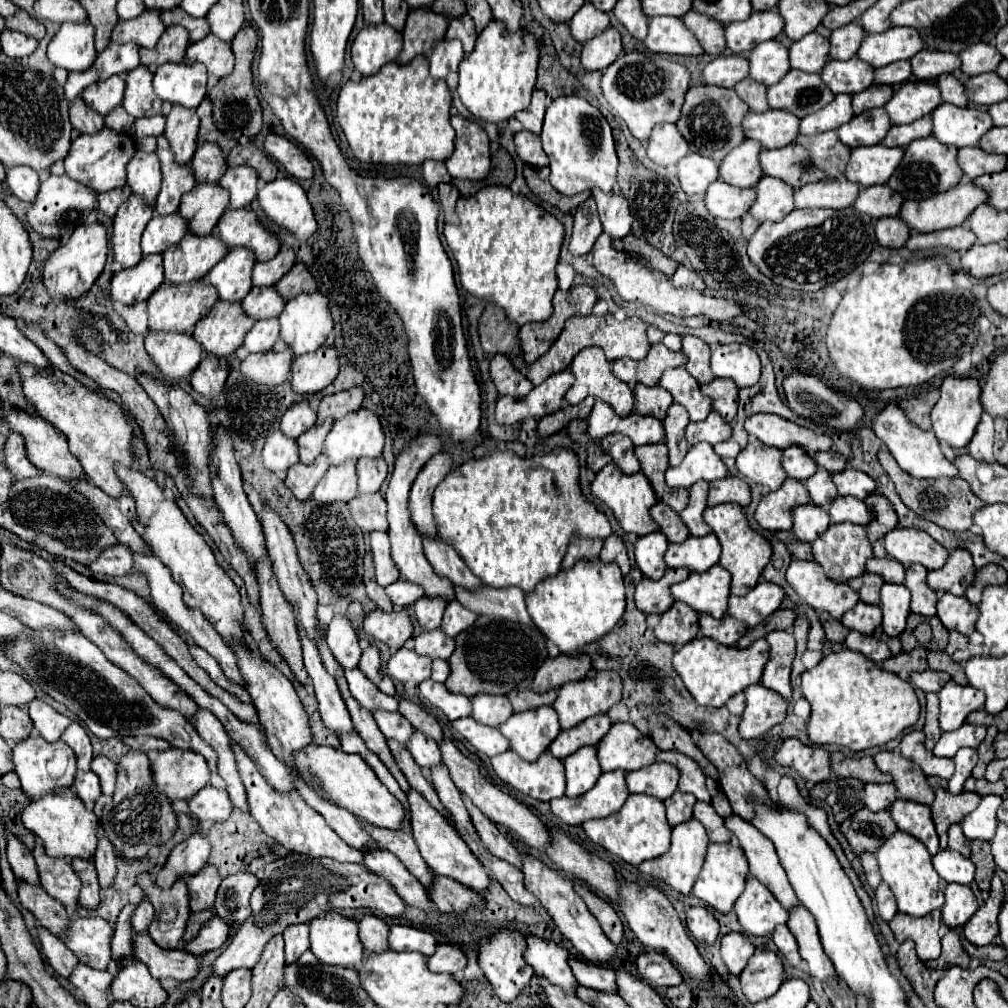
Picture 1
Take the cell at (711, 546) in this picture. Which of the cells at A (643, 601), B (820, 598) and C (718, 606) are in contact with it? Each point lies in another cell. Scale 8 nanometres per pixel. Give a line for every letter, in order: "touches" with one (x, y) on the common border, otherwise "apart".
A: touches (679, 568)
B: apart
C: touches (705, 570)

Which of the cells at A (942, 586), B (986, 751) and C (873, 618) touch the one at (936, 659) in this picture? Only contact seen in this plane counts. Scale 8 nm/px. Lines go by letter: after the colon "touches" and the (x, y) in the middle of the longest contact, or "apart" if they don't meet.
A: apart
B: apart
C: apart

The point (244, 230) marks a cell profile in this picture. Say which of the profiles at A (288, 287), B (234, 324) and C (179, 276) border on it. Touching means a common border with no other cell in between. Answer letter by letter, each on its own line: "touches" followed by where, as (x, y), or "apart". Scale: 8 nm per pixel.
A: apart
B: apart
C: touches (220, 241)

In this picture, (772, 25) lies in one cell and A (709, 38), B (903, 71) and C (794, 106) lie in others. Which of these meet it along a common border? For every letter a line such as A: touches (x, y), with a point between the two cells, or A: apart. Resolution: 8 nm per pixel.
A: touches (724, 37)
B: apart
C: apart

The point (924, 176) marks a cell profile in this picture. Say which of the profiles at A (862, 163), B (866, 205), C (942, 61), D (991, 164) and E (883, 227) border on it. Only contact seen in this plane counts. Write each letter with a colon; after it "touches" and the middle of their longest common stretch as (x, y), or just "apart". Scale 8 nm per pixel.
A: touches (897, 166)
B: touches (895, 191)
C: apart
D: touches (958, 165)
E: apart

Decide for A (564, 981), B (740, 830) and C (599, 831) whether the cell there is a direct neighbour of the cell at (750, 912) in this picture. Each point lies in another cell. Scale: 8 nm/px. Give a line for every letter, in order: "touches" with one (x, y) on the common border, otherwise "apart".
A: apart
B: touches (770, 892)
C: apart

